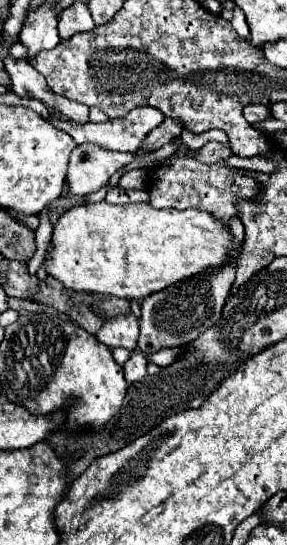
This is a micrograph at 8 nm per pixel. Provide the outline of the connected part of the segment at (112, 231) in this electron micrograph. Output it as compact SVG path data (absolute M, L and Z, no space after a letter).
M106 201L86 203L68 209L56 221L52 231L52 251L44 259L46 273L66 289L76 293L100 293L126 299L142 299L164 287L178 283L186 277L192 277L202 271L220 267L228 257L240 253L238 245L232 239L228 227L222 227L208 213L198 209L154 209L148 203L128 203L128 205L110 205Z

